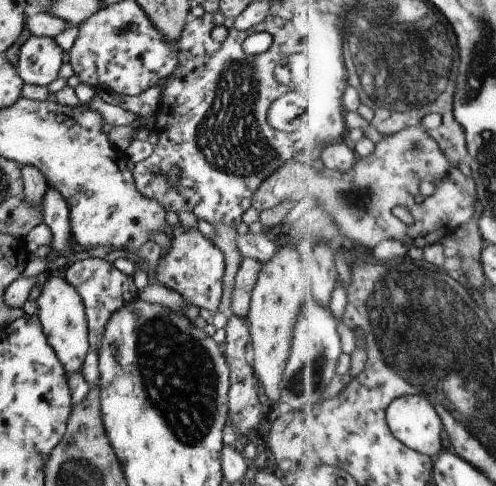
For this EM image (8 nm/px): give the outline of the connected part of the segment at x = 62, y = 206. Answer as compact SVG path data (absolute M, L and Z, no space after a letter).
M47 185L43 203L41 203L44 223L49 226L53 233L53 241L50 247L53 247L57 253L65 253L69 251L71 243L70 230L70 211L67 201L63 199L63 195Z

